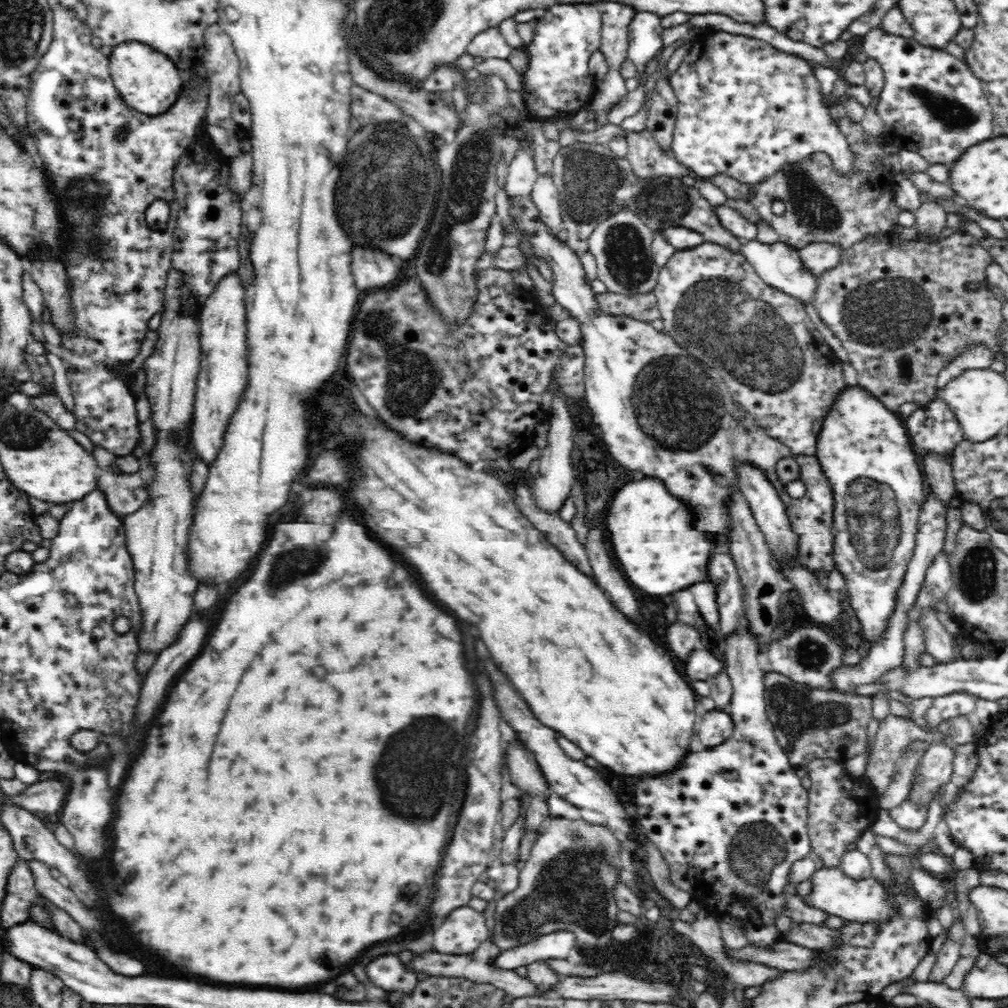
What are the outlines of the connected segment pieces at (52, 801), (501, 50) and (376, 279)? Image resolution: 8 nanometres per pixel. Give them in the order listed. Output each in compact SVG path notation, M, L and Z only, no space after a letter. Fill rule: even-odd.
M48 778L28 786L24 794L10 796L10 799L32 814L55 817L62 809L62 802L66 802L66 783L58 781L58 778Z
M498 27L480 32L466 48L470 54L482 60L486 58L505 58L507 60L510 50L512 47Z
M371 248L351 249L351 271L360 293L370 294L370 288L392 286L402 272L402 260L390 258Z

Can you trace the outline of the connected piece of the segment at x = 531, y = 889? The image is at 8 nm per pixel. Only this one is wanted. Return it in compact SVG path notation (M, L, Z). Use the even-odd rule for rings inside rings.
M554 816L554 820L550 820L542 833L538 835L536 843L530 856L521 865L521 874L519 879L518 889L510 891L506 894L501 901L498 902L495 910L495 926L494 926L494 938L495 945L498 946L500 951L509 950L510 948L518 947L546 934L552 934L552 932L560 932L565 930L571 932L574 935L576 942L576 949L584 955L602 955L603 952L612 952L617 946L612 938L612 930L618 926L618 913L620 909L617 905L617 897L614 896L615 886L620 883L620 878L616 876L616 870L610 870L610 866L606 866L606 858L610 858L610 850L618 850L618 842L610 842L610 846L580 846L580 824L586 824L584 820L572 820L572 818L564 818L564 816Z

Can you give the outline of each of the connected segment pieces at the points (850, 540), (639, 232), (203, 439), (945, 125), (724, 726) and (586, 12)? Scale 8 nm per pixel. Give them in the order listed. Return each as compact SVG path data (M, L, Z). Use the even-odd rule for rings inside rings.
M844 385L838 392L822 421L815 453L822 473L828 479L834 497L834 564L843 576L845 589L850 594L854 614L862 626L862 638L866 642L881 640L885 626L894 612L897 590L901 588L906 567L912 560L915 536L922 504L926 501L926 478L920 457L911 446L900 413L886 409L878 398L860 385Z
M622 207L596 226L588 238L588 246L597 262L597 279L606 285L607 292L621 294L626 298L653 292L660 270L652 258L654 234L655 231L648 228L630 207Z
M236 271L218 282L214 294L206 299L199 312L201 366L196 381L191 439L197 458L212 464L223 443L230 416L238 406L247 379L246 313L244 289Z
M880 27L870 30L862 43L862 50L884 71L885 84L873 115L881 119L887 145L917 152L929 164L950 166L966 148L992 138L992 107L966 63L944 49L922 46L913 37L888 34Z
M714 709L705 713L699 724L697 736L706 749L721 745L726 739L730 739L733 733L732 717L724 710Z
M566 3L551 6L542 11L536 20L534 36L525 47L529 56L528 66L522 74L525 84L525 99L528 110L535 116L570 115L582 111L590 105L596 94L596 76L590 72L590 58L601 46L602 19L594 3Z

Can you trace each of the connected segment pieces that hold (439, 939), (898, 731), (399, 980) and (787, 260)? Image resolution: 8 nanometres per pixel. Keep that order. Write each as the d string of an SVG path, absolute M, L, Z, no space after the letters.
M469 906L454 910L440 928L432 929L434 950L455 956L476 953L488 936L486 917Z
M889 714L880 721L873 751L864 774L864 779L872 785L873 792L878 797L888 785L889 778L894 772L894 762L904 746L916 738L931 743L946 740L937 729L931 733L925 732L909 716L902 717Z
M394 954L372 960L366 966L366 974L373 984L387 992L402 991L403 994L411 994L418 984L416 975L405 970L403 962Z
M754 239L743 241L739 246L738 252L746 257L746 260L755 268L756 274L770 288L784 291L786 294L800 299L802 302L811 302L817 278L803 267L798 249L794 249L782 242L764 244Z

